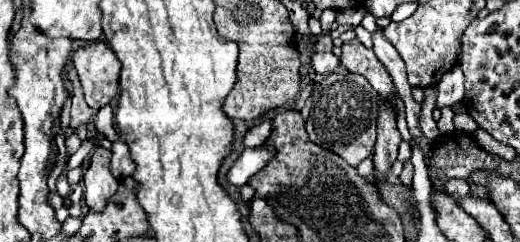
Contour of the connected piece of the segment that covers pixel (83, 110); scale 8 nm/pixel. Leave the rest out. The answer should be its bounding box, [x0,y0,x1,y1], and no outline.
[66,64,95,130]

